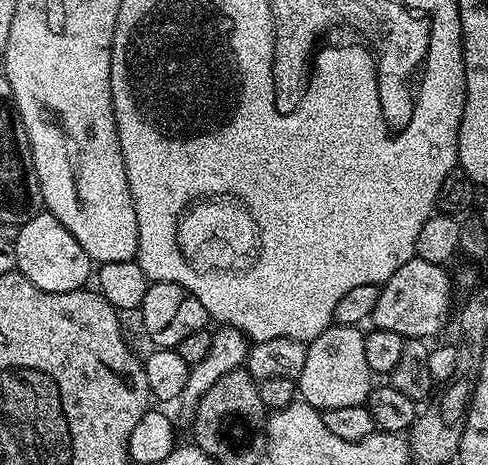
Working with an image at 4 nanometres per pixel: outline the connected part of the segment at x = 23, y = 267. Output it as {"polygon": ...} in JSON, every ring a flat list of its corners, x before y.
{"polygon":[[47,209,19,224,16,245,16,266,20,274,46,293,70,293,89,286,94,275,94,260,74,241,70,229,58,221]]}

